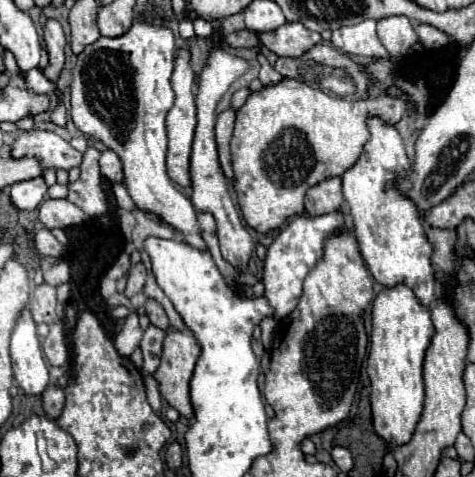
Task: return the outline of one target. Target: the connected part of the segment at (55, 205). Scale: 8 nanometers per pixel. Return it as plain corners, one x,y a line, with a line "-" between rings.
52,198
44,200
38,206
38,216
40,216
40,222
50,230
78,226
88,220
88,216
70,200
52,200

